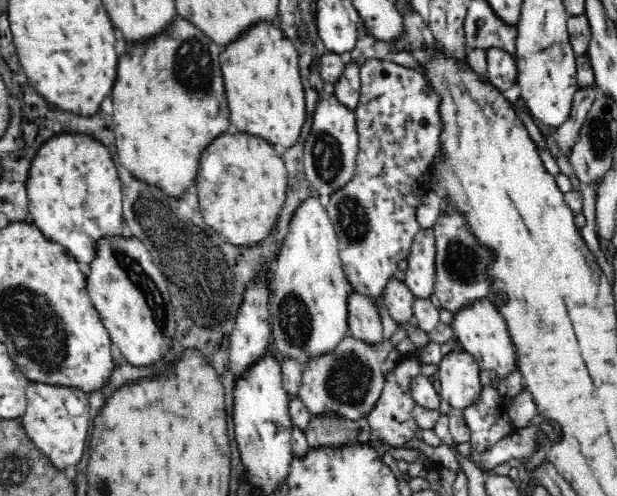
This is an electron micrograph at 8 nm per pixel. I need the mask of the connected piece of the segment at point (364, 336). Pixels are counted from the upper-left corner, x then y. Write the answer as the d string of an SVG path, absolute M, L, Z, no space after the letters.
M350 293L348 304L348 335L366 345L382 345L383 325L371 299Z

